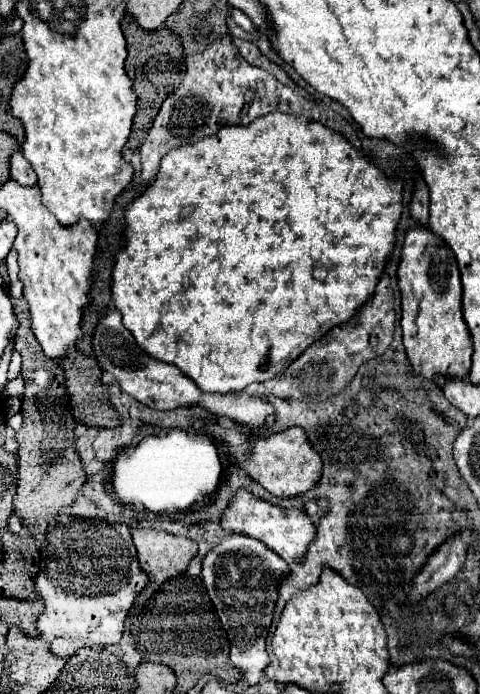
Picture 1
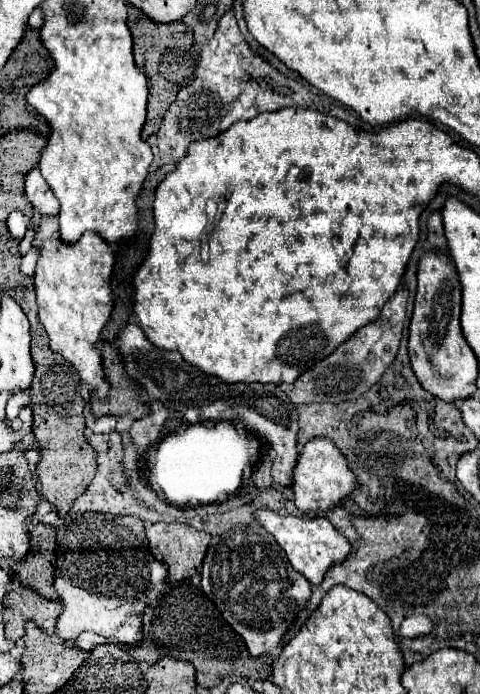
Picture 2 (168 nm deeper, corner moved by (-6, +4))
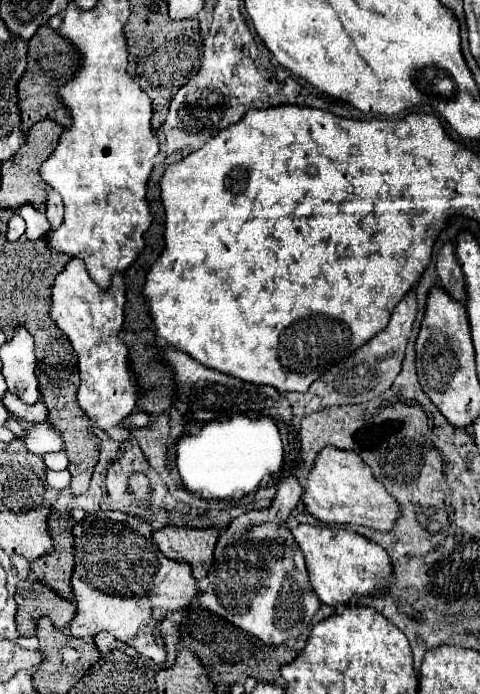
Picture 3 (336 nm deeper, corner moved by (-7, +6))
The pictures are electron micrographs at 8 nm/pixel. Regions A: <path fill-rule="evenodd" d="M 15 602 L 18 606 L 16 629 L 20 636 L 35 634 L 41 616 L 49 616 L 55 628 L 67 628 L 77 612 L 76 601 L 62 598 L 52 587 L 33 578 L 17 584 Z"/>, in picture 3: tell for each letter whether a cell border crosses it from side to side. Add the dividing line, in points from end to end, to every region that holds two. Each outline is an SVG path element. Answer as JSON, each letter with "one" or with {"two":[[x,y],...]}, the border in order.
{"A":"one"}

